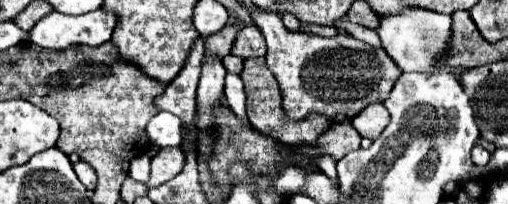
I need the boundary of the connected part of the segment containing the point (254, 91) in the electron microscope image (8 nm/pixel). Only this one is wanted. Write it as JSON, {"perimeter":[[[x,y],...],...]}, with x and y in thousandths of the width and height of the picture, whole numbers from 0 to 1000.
{"perimeter":[[[508,279],[508,289],[480,289],[480,338],[472,358],[476,397],[480,397],[480,446],[484,446],[484,554],[488,554],[488,593],[496,603],[496,623],[504,623],[512,652],[567,711],[567,721],[583,721],[594,701],[614,701],[626,681],[626,662],[634,662],[646,623],[650,623],[650,583],[634,574],[634,564],[610,564],[598,593],[559,593],[555,564],[555,466],[547,436],[547,407],[539,387],[539,368],[531,358],[531,338],[524,328],[524,289]]]}

